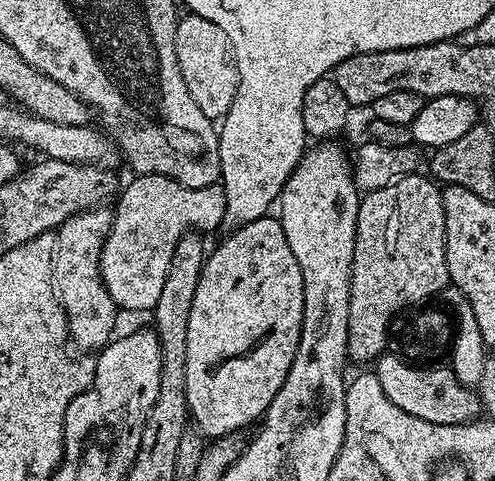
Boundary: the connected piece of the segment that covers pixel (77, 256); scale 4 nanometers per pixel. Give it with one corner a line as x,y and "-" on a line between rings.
108,206
91,208
74,214
54,232
56,256
52,260
52,279
56,295
60,297
60,305
64,307
68,319
71,343
84,348
80,350
88,354
103,348
117,331
118,309
114,298
110,298
106,290
100,269
102,246
110,234
112,214
113,209

